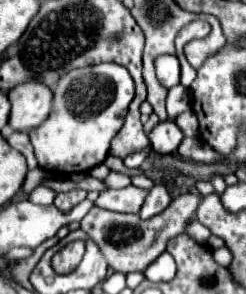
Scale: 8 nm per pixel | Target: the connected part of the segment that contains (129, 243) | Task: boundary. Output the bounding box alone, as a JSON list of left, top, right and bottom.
[80,193,200,273]

